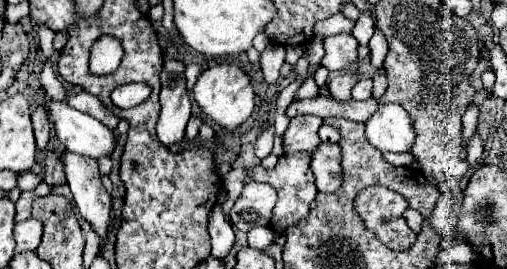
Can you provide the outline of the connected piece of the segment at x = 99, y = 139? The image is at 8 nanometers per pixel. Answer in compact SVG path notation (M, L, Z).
M43 88L35 92L35 100L39 106L47 110L49 120L55 122L55 134L67 150L91 158L101 158L103 154L111 154L115 142L111 130L105 124L101 124L89 114L83 114L67 106L67 102L47 100Z

